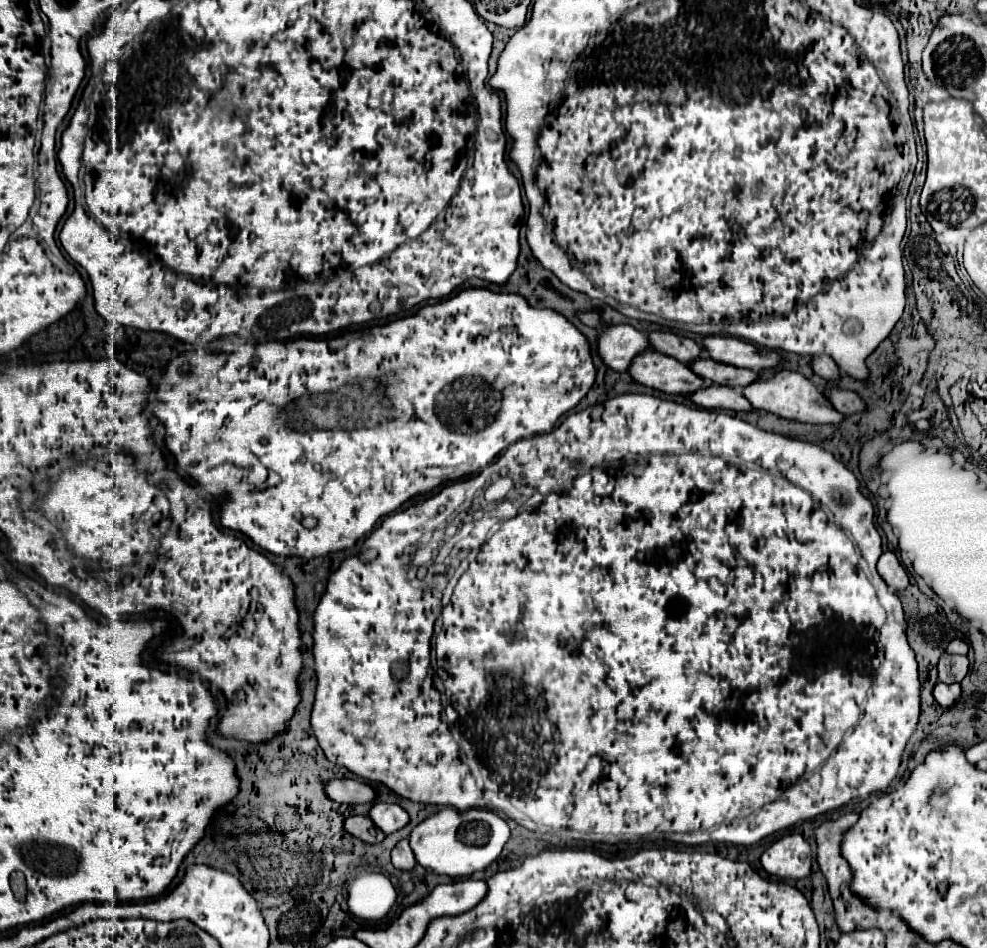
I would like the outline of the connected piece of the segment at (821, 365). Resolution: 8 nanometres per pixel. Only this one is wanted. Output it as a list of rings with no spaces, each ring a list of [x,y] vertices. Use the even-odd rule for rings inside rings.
[[[817,355],[817,357],[813,357],[811,369],[817,375],[825,377],[825,379],[837,379],[839,377],[839,367],[835,365],[835,361],[829,355]]]

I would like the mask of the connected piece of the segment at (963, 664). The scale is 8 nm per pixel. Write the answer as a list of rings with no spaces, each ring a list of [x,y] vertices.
[[[943,653],[939,659],[939,681],[961,683],[969,671],[969,659],[965,655]]]

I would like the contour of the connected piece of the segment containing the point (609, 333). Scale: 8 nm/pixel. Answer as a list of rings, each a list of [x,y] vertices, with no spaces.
[[[605,325],[597,335],[597,355],[613,371],[627,371],[631,359],[649,349],[647,333],[631,325]]]

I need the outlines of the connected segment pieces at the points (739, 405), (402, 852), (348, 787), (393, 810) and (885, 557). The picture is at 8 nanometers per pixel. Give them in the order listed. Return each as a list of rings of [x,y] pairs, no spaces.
[[[709,385],[689,395],[689,401],[705,409],[731,409],[731,411],[751,411],[751,403],[739,395],[739,391],[725,385]]]
[[[401,839],[393,851],[391,851],[391,861],[397,869],[411,869],[415,865],[415,857],[413,857],[413,851],[409,847],[409,841],[407,839]]]
[[[331,779],[325,783],[323,789],[329,799],[337,801],[337,803],[371,803],[375,799],[375,791],[361,781],[353,781],[353,779]]]
[[[375,803],[369,811],[369,819],[387,835],[403,829],[409,823],[409,815],[399,805],[389,803]]]
[[[887,551],[879,557],[877,571],[883,577],[883,581],[889,585],[889,589],[893,589],[893,591],[901,591],[909,585],[909,577],[907,577],[905,569],[901,567],[899,559],[891,551]]]

